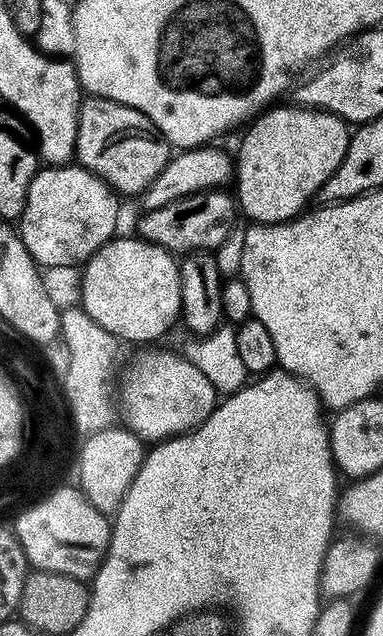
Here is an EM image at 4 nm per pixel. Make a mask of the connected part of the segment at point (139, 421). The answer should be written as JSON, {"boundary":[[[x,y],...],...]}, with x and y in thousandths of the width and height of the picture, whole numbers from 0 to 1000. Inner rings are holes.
{"boundary":[[[366,552],[363,572],[345,575],[321,604],[319,665],[376,695],[423,695],[522,673],[567,638],[564,599],[478,560],[384,552]]]}

